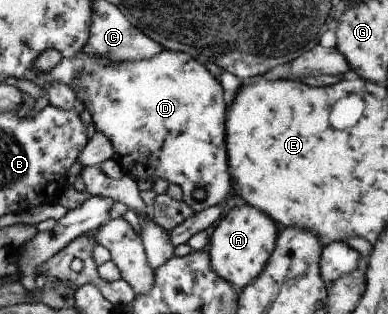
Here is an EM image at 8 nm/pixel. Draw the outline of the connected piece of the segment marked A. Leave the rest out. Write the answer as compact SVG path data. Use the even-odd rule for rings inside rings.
M237 199L232 209L211 230L209 255L214 272L222 280L228 281L240 295L240 291L262 272L269 254L273 251L280 227L271 221L269 215L261 213L242 200Z

